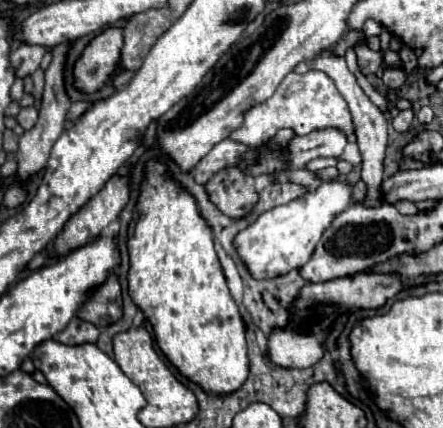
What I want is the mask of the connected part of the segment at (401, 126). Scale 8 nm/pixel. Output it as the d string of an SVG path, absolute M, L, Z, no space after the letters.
M402 110L394 118L394 130L396 132L408 132L408 128L410 128L410 110Z

